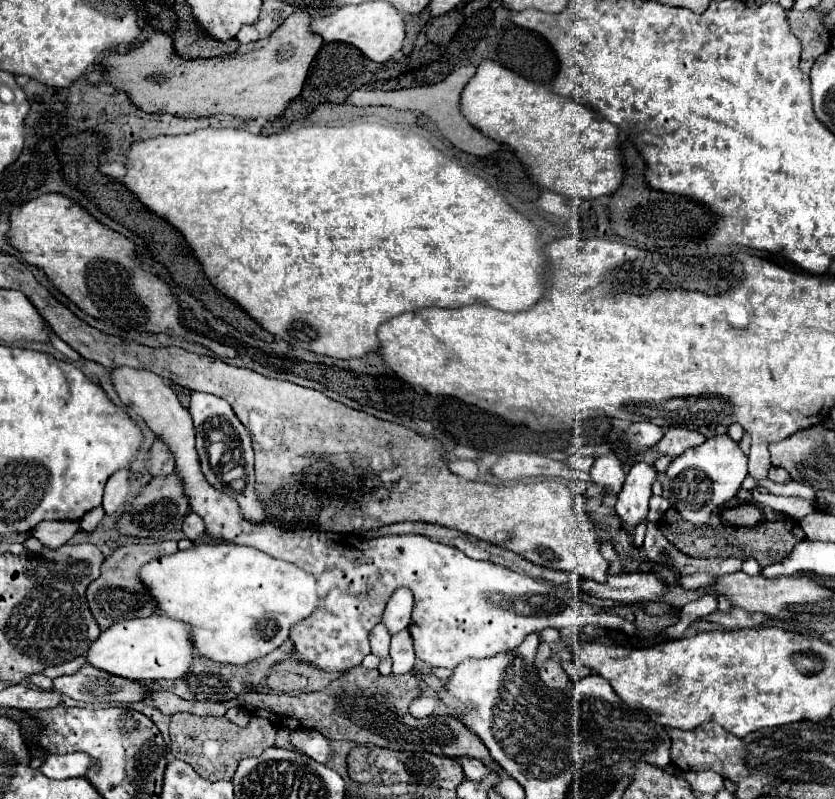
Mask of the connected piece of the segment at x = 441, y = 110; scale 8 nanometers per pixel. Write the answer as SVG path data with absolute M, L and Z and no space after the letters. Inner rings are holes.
M467 65L467 67L459 67L455 69L445 81L441 83L435 83L435 85L421 85L421 87L411 87L411 89L399 89L399 91L361 91L361 89L355 89L349 97L347 97L347 103L351 105L357 105L357 107L369 107L369 105L385 105L385 107L393 107L393 109L409 109L409 111L419 111L423 115L427 115L435 125L437 129L443 133L443 137L447 141L451 141L457 149L469 153L469 155L475 155L475 157L485 157L493 151L497 151L499 143L485 137L481 131L477 131L475 127L471 127L461 111L459 111L459 97L461 97L461 89L449 89L449 87L463 87L475 73L475 67L473 65Z

